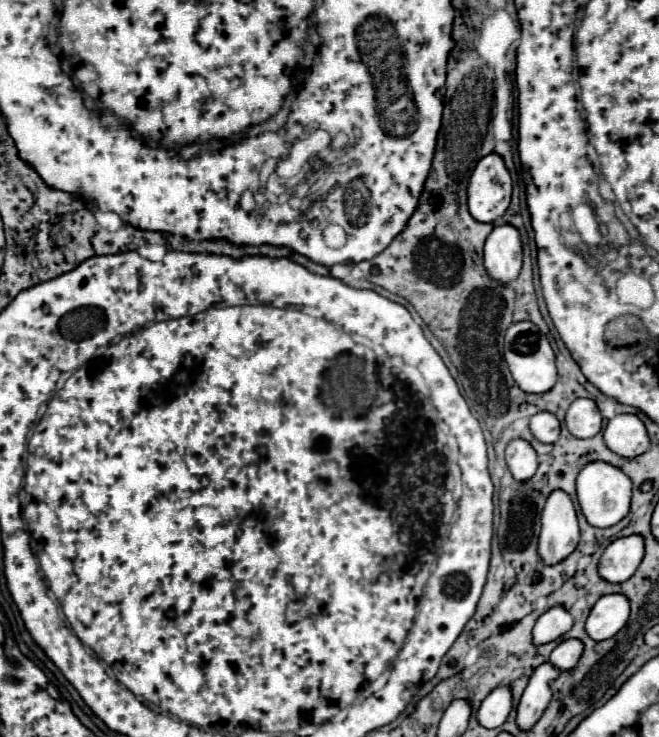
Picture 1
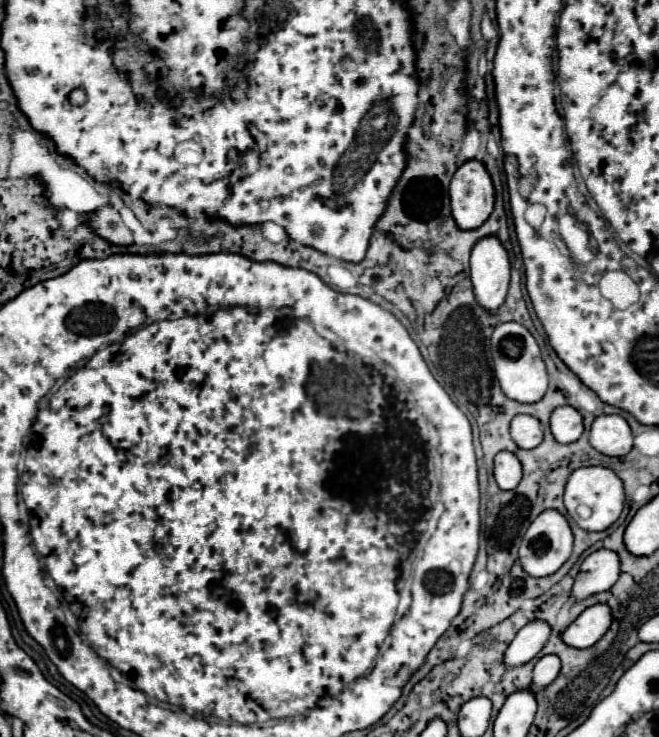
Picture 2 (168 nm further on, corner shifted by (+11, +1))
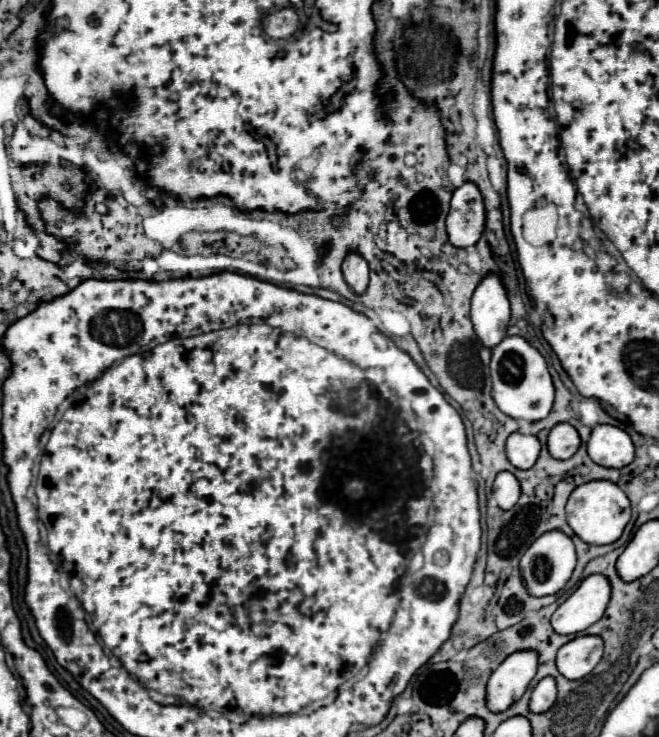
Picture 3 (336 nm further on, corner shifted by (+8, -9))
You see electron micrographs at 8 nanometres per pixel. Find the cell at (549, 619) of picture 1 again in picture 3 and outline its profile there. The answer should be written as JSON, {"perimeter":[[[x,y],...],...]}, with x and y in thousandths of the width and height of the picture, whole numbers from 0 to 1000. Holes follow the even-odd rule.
{"perimeter":[[[809,881],[775,886],[739,927],[739,959],[745,965],[766,965],[775,954],[791,948],[815,913],[815,902],[818,886]]]}

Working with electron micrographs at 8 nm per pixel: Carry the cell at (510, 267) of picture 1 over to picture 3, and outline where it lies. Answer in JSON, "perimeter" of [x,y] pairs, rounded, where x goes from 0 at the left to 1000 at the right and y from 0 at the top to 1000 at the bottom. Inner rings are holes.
{"perimeter":[[[739,370],[724,387],[715,406],[715,433],[736,471],[751,471],[769,455],[772,406],[757,373]]]}

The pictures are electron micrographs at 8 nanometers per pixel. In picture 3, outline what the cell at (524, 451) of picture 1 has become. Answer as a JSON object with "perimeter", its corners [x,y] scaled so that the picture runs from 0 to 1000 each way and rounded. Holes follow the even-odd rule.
{"perimeter":[[[760,639],[748,658],[748,674],[751,674],[754,685],[769,693],[785,682],[788,672],[791,672],[791,658],[788,658],[785,647],[772,639]]]}

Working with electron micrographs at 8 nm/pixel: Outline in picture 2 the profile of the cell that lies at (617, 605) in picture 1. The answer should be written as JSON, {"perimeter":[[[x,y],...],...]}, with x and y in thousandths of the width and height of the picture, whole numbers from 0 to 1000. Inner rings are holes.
{"perimeter":[[[901,821],[889,826],[859,856],[856,872],[871,881],[892,881],[910,870],[929,845],[929,832],[920,821]]]}

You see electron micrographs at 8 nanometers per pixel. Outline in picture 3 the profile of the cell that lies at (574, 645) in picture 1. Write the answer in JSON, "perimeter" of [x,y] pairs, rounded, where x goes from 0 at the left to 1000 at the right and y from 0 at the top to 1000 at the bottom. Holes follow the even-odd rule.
{"perimeter":[[[824,919],[812,929],[812,935],[806,940],[803,959],[812,967],[824,967],[824,965],[830,965],[842,954],[842,946],[845,946],[845,927],[842,927],[842,921],[839,919]]]}

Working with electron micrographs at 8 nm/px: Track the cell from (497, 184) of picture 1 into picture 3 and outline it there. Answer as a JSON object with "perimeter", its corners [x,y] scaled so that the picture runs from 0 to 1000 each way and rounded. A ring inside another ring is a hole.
{"perimeter":[[[715,246],[687,259],[684,286],[678,292],[678,319],[690,335],[715,335],[736,311],[736,275],[727,254]]]}

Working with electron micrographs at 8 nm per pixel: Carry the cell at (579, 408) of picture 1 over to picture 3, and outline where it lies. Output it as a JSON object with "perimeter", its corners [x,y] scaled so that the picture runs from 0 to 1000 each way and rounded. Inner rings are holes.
{"perimeter":[[[845,574],[833,588],[830,607],[842,623],[863,623],[866,617],[873,617],[879,604],[882,604],[879,588],[863,574]]]}

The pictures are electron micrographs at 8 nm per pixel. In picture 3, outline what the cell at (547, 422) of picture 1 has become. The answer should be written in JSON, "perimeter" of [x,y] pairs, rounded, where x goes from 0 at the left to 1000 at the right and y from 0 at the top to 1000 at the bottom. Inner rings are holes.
{"perimeter":[[[775,588],[769,596],[769,623],[785,636],[806,636],[818,620],[821,601],[812,590],[797,588]]]}

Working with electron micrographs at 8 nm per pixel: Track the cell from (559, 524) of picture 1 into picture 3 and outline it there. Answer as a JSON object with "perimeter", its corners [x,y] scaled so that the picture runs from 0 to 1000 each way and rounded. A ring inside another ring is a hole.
{"perimeter":[[[830,720],[824,723],[812,737],[806,737],[806,742],[797,748],[797,753],[791,756],[791,783],[797,788],[797,796],[806,807],[812,810],[824,810],[824,807],[842,807],[848,805],[857,791],[863,788],[869,772],[876,767],[876,756],[873,756],[873,739],[866,734],[866,729],[860,729],[854,720]]]}

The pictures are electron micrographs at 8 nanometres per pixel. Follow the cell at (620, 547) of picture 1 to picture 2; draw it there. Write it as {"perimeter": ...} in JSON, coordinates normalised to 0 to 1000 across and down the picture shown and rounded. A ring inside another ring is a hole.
{"perimeter":[[[923,745],[901,748],[883,761],[865,810],[874,815],[886,815],[901,805],[923,802],[935,791],[938,777],[941,777],[941,758],[932,748]]]}

